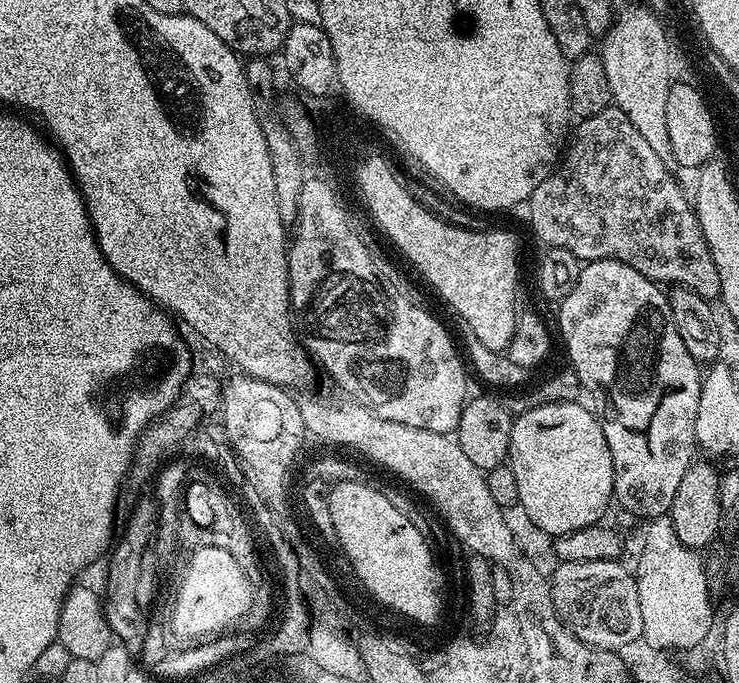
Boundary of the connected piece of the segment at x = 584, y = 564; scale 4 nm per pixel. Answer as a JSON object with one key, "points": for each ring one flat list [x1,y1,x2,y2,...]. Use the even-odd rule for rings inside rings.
{"points":[[600,560,600,561,559,561,553,570,552,576,550,572,550,603,554,609,555,615,559,617,565,628,591,648,607,648,609,650,624,650,627,644,632,644,643,637,643,620,641,611,639,610,638,598,636,597,636,578,631,571,624,572,623,563,620,560]]}

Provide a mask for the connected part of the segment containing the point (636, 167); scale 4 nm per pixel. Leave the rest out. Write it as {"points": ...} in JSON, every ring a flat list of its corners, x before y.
{"points":[[609,106,594,114,592,117,583,118,573,127,569,135,565,150,561,155,557,166,549,175,534,188,531,198,526,202,530,226,533,234,542,242,545,247,568,250,574,254,581,262,589,260,616,260,626,265,633,266,648,280,653,280,659,284,667,284,683,288,690,288,705,298,716,298,720,294,720,275,716,269,716,263,712,257,712,252,704,243,704,236,700,232,699,224,696,220,695,213,690,209,688,202,679,186,670,174,671,169,660,160,659,156,653,151,651,145,647,143,640,131,635,128,634,123,630,121,626,114,620,108]]}

